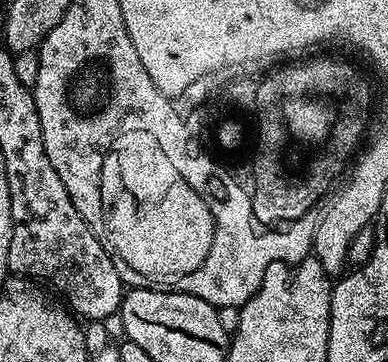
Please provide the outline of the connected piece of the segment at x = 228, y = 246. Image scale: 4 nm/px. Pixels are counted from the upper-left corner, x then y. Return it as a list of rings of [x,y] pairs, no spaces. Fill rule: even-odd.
[[[240,211],[240,219],[224,219],[224,227],[220,227],[220,231],[213,231],[209,255],[202,261],[202,265],[182,279],[187,294],[217,309],[243,307],[246,301],[250,301],[250,297],[256,295],[271,263],[295,265],[309,258],[317,222],[317,216],[309,213],[304,218],[304,227],[300,227],[296,235],[264,235],[264,231],[256,231],[252,223],[244,223],[244,211]]]

